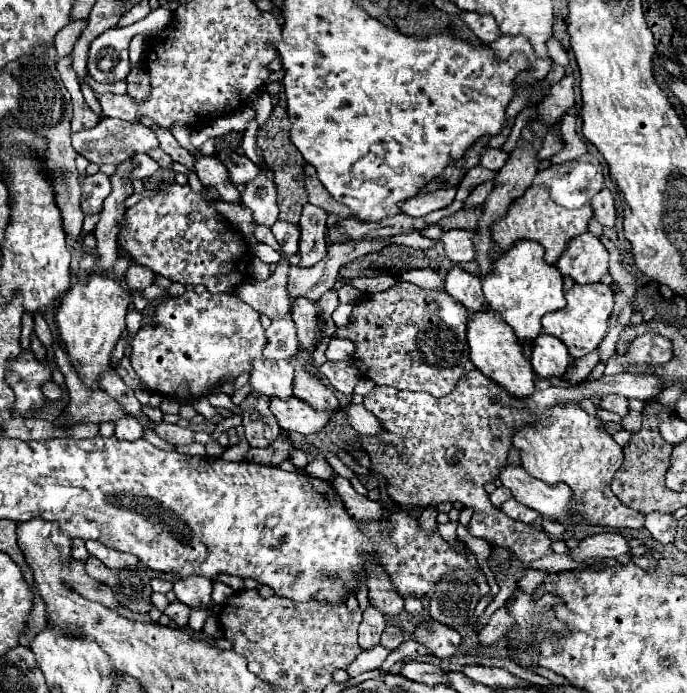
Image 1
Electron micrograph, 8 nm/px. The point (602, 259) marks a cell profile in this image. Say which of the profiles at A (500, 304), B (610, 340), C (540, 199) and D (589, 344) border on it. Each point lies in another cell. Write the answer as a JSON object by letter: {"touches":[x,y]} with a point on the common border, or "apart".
{"A":{"touches":[559,270]},"B":"apart","C":{"touches":[567,243]},"D":{"touches":[587,283]}}

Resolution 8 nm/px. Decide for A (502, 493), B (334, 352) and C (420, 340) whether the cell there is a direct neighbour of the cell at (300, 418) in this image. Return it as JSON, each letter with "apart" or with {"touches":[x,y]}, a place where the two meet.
{"A":"apart","B":"apart","C":"apart"}

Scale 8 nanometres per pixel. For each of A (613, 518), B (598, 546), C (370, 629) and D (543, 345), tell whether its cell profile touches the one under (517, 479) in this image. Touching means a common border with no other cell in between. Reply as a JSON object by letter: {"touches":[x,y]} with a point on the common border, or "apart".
{"A":{"touches":[552,485]},"B":"apart","C":"apart","D":"apart"}

